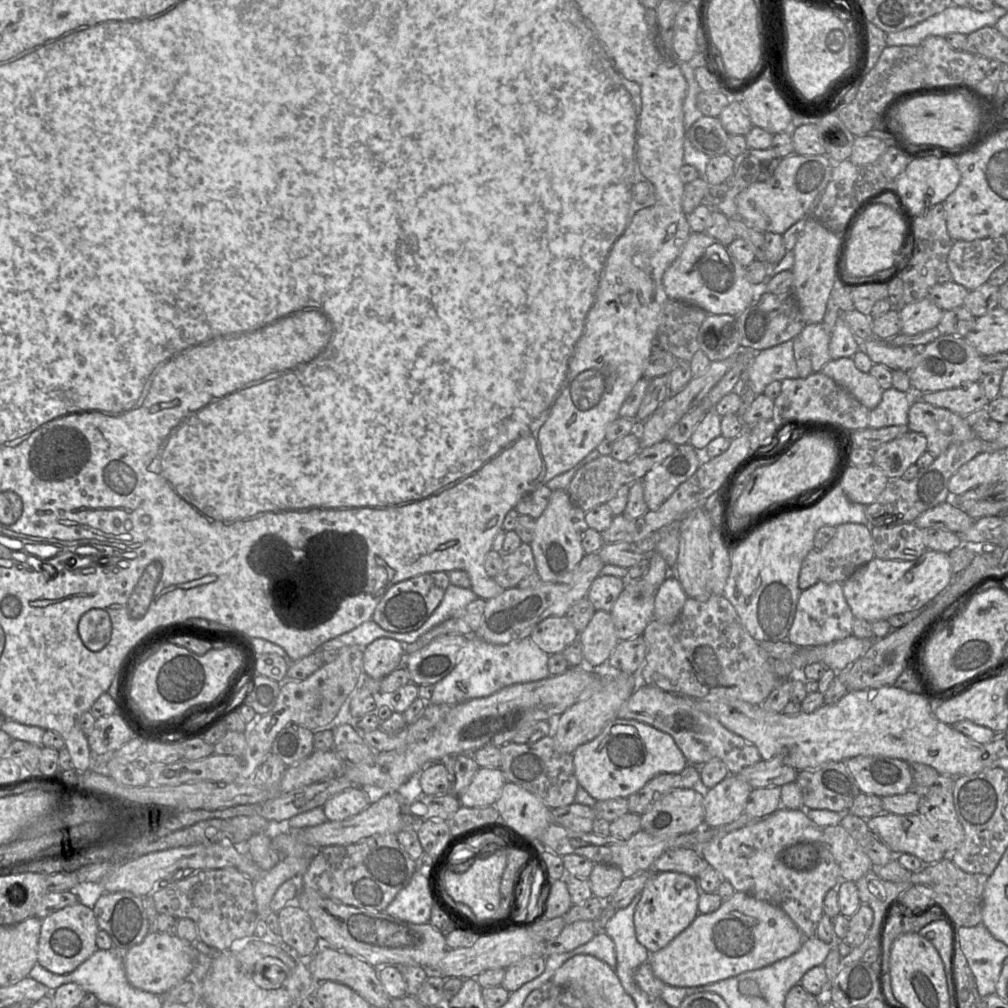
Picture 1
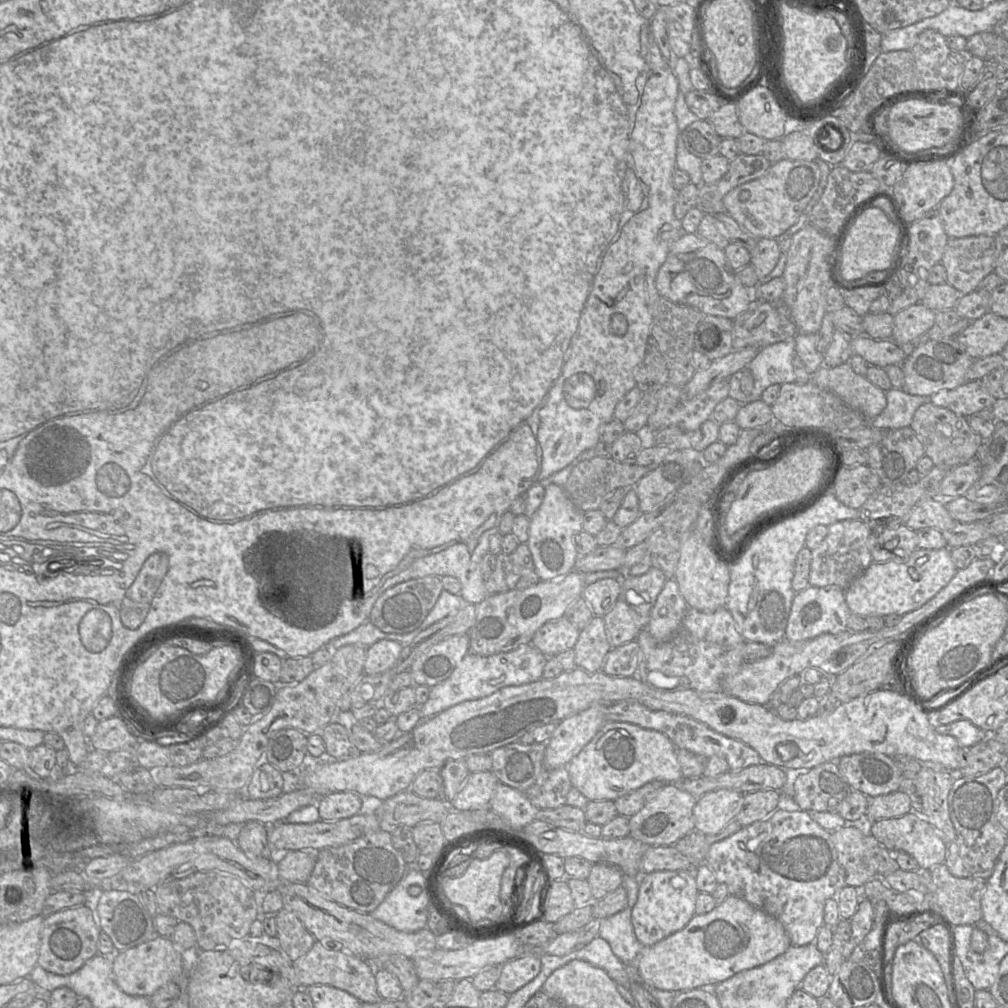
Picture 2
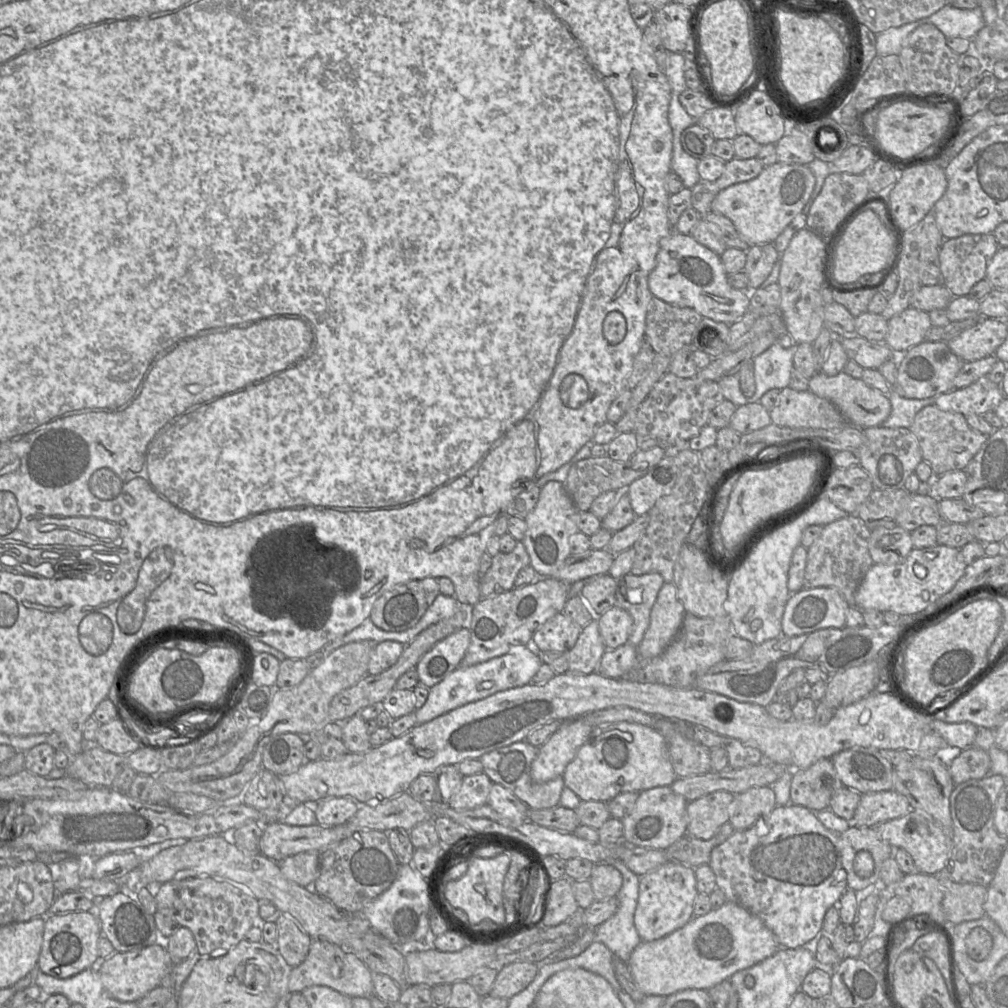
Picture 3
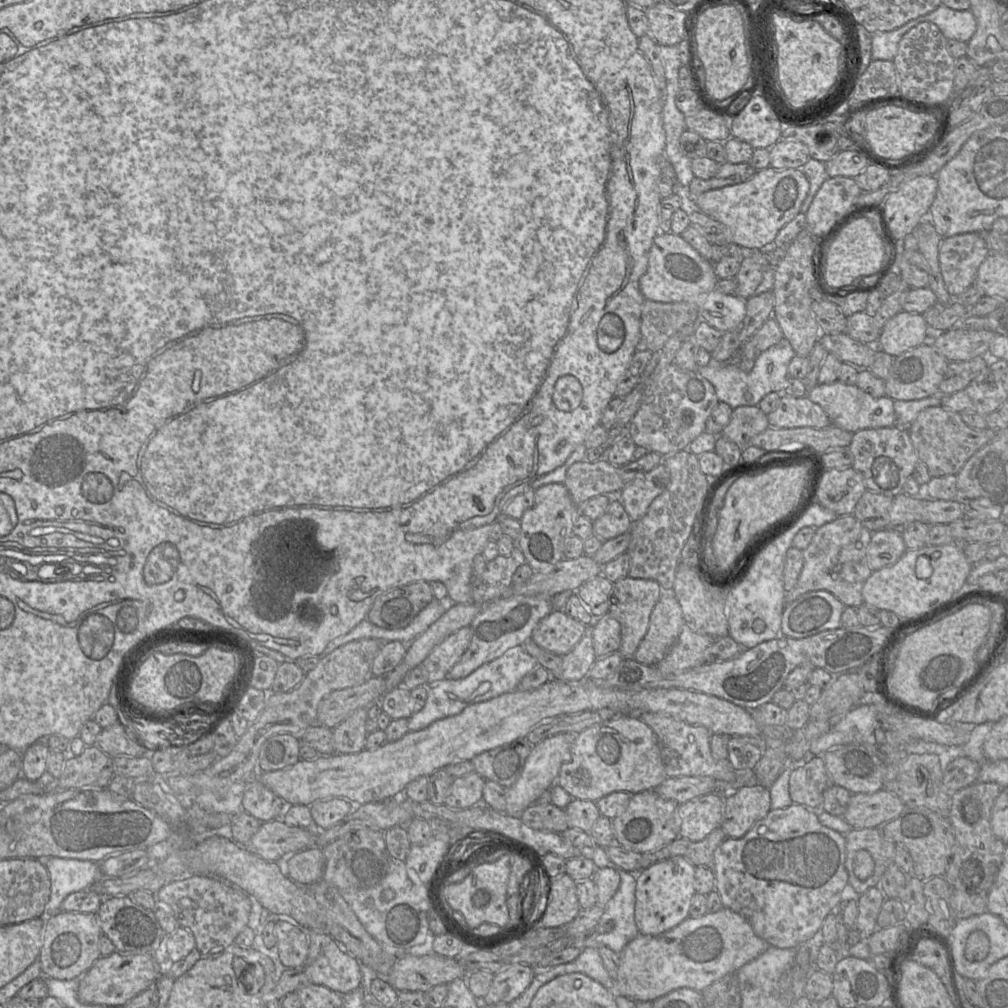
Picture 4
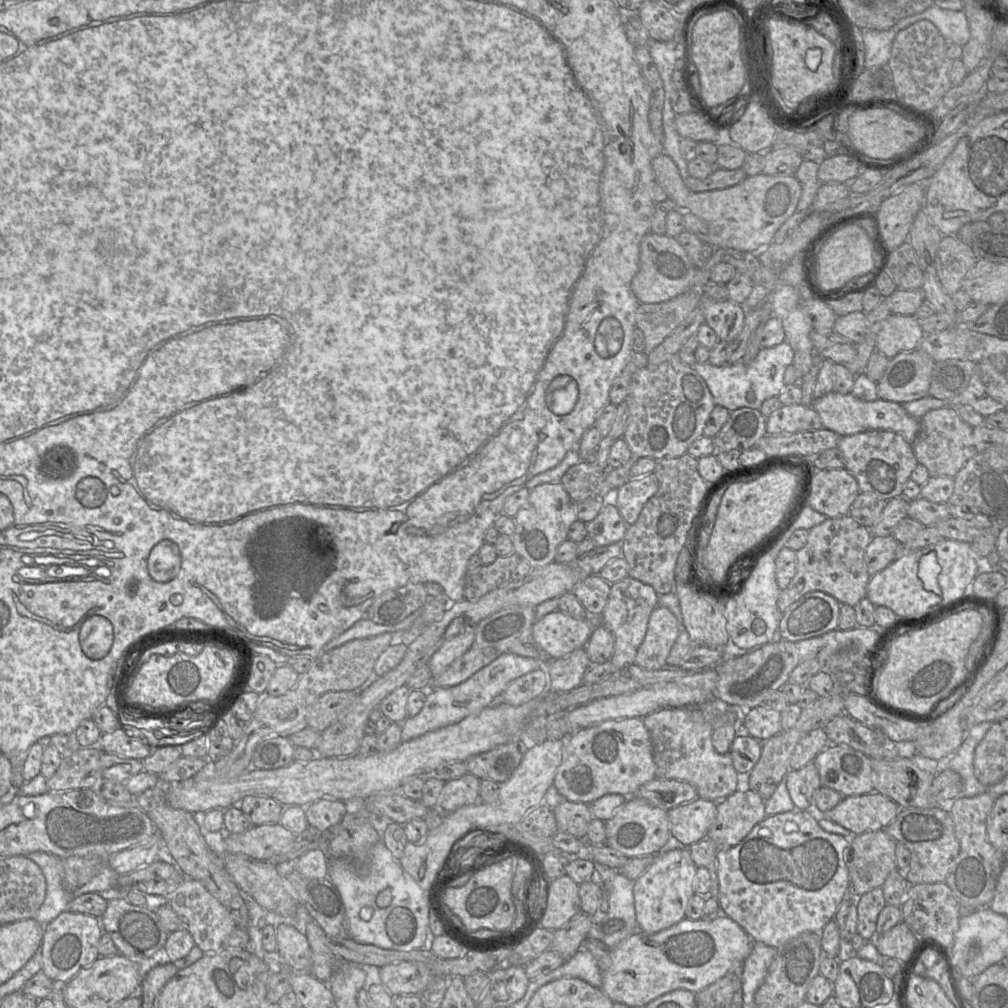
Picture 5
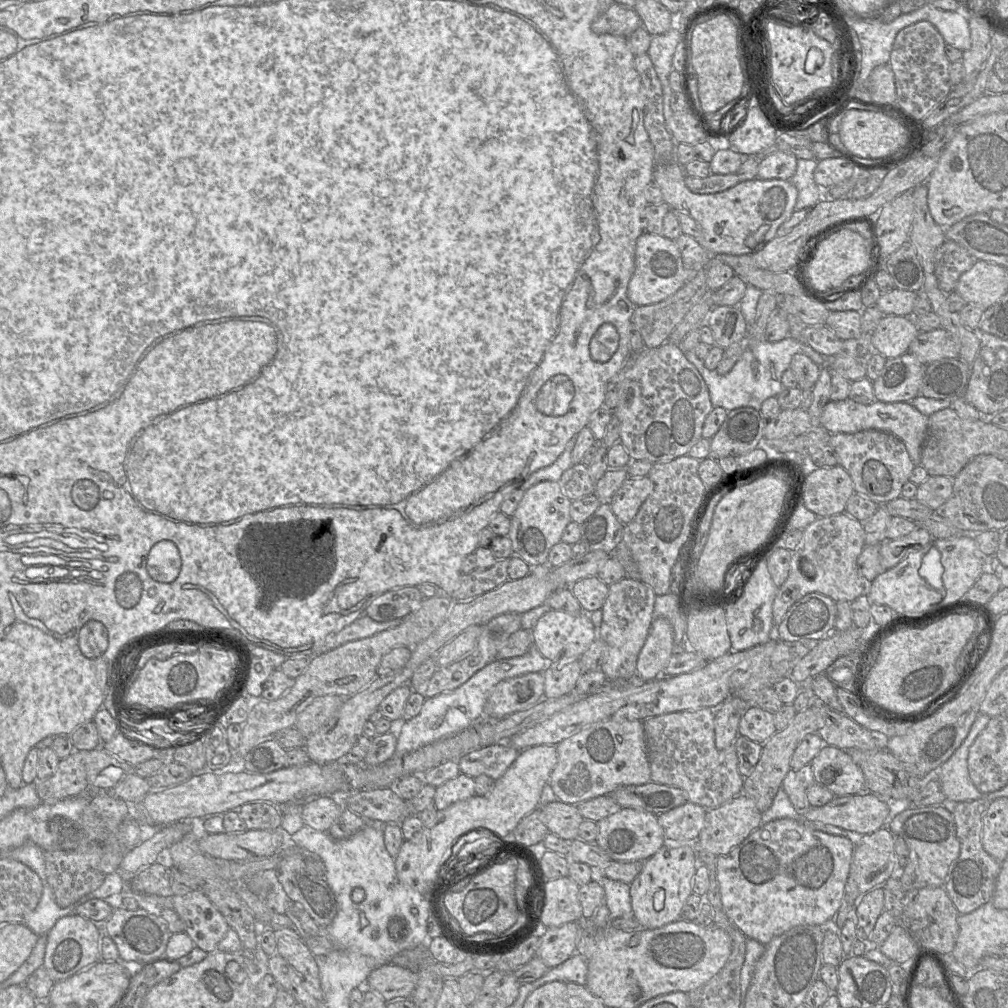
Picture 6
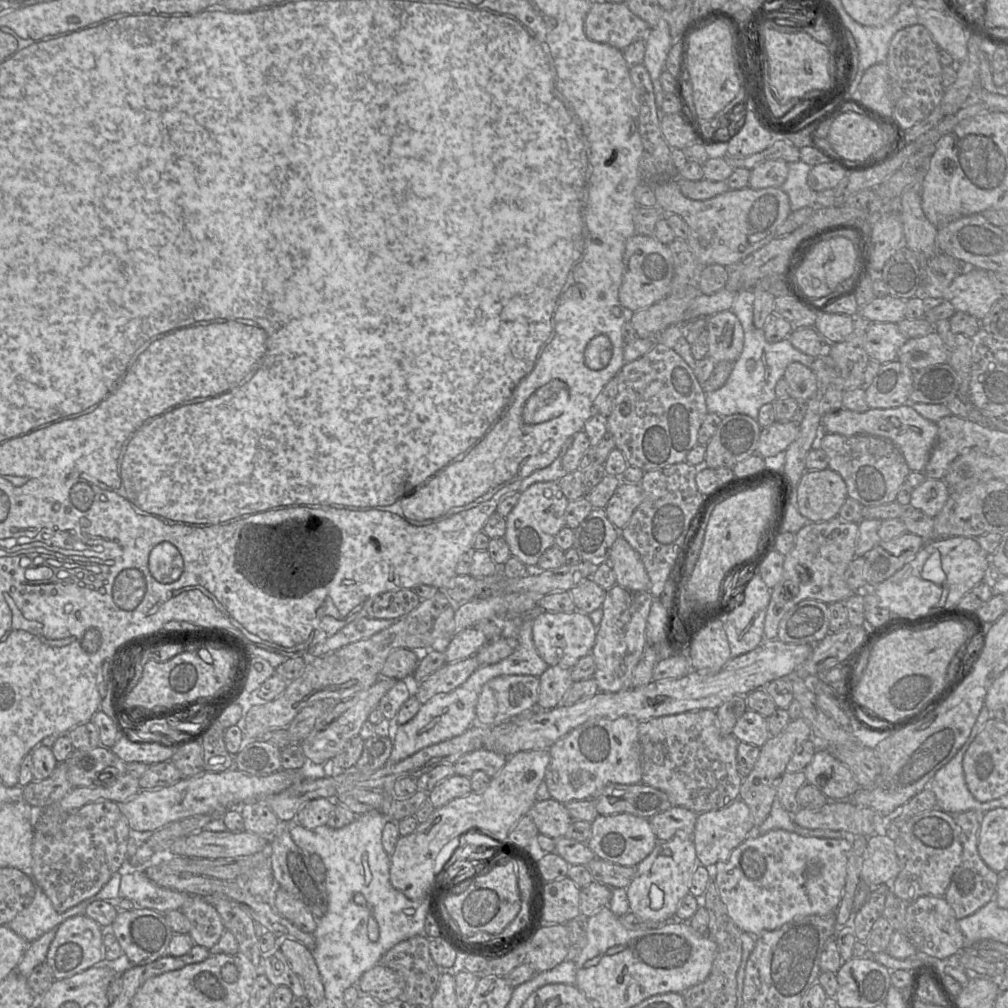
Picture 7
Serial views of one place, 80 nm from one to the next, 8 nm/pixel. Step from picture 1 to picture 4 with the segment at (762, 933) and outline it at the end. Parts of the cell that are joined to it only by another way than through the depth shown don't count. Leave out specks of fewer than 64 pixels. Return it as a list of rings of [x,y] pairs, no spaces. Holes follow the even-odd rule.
[[[727,908],[716,913],[706,913],[700,918],[686,918],[675,928],[660,935],[639,934],[619,953],[620,966],[614,980],[614,994],[635,1002],[655,1001],[674,990],[689,988],[702,992],[727,974],[738,971],[745,964],[763,954],[770,945],[758,937],[751,925],[739,914]]]

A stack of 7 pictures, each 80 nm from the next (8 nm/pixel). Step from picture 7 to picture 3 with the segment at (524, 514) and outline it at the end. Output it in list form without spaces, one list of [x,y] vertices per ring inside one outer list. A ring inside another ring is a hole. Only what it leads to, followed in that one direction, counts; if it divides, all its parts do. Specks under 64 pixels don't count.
[[[549,481],[541,488],[535,508],[524,519],[526,532],[522,540],[538,578],[552,577],[571,555],[569,539],[579,531],[578,515],[579,511],[568,495],[565,484]]]

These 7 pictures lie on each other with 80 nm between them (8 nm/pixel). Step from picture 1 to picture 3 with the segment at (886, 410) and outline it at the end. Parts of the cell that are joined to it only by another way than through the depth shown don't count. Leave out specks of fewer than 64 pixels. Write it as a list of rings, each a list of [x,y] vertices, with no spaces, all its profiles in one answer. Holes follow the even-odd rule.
[[[891,390],[888,394],[891,403],[891,413],[882,423],[885,428],[910,428],[916,414],[926,406],[934,405],[935,398],[908,399]]]

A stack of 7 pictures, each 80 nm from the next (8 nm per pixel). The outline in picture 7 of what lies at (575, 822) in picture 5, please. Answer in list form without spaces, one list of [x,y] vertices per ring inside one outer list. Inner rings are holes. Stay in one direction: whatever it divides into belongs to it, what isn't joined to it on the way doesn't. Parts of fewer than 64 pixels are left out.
[[[555,799],[536,801],[528,815],[534,821],[540,834],[551,838],[565,837],[573,819],[565,804]]]

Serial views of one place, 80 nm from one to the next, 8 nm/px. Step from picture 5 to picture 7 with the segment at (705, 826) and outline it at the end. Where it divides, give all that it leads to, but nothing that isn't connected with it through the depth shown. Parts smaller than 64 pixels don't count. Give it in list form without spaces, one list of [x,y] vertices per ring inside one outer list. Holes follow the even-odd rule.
[[[673,806],[648,820],[658,841],[668,841],[675,835],[692,837],[697,817],[698,813],[692,810]]]

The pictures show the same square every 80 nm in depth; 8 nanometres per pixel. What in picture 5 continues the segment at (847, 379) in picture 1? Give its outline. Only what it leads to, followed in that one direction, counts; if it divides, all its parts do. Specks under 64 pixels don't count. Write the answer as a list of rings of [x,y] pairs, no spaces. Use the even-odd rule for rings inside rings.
[[[832,391],[814,400],[812,407],[819,414],[823,427],[840,436],[850,436],[868,431],[892,431],[912,445],[920,429],[920,420],[908,414],[903,406],[897,402],[882,399],[865,402],[851,393],[843,395]]]

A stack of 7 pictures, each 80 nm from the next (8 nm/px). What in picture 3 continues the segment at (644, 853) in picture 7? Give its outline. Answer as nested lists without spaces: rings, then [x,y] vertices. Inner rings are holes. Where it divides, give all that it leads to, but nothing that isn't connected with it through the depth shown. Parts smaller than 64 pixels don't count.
[[[671,786],[655,787],[639,792],[634,809],[621,820],[624,827],[623,842],[628,845],[666,850],[687,833],[688,816],[686,807],[688,802],[682,795],[675,793]]]

